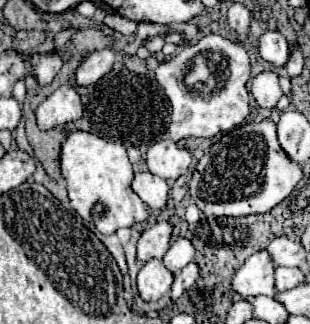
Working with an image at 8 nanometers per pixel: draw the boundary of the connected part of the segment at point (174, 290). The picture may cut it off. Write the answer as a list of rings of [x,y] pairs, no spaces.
[[[187,264],[179,274],[175,274],[175,280],[173,280],[173,286],[171,286],[171,300],[177,300],[181,298],[181,294],[191,288],[197,280],[197,264]]]

